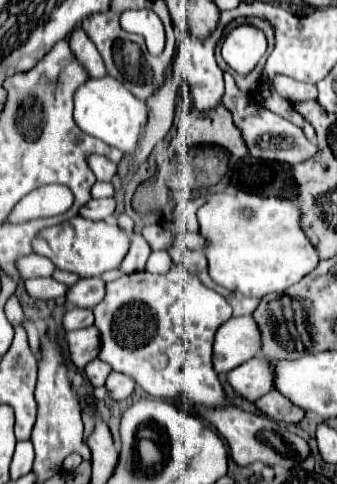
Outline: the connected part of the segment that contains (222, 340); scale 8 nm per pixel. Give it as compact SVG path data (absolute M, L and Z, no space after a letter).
M250 315L228 319L214 335L212 365L218 375L232 371L260 351L258 325Z

